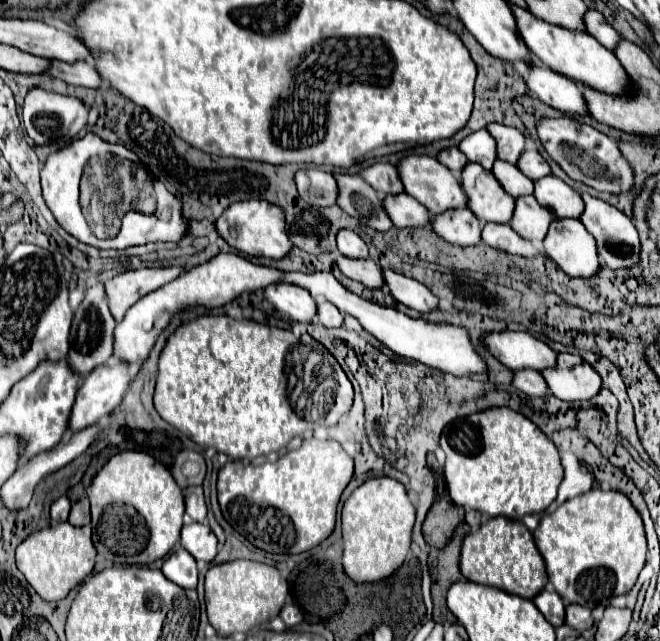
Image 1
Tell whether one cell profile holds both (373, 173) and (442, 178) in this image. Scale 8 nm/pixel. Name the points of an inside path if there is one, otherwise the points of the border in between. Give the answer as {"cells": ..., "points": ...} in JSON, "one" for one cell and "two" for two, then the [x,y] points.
{"cells":"two","points":[[397,166],[401,182],[404,184],[405,192]]}

